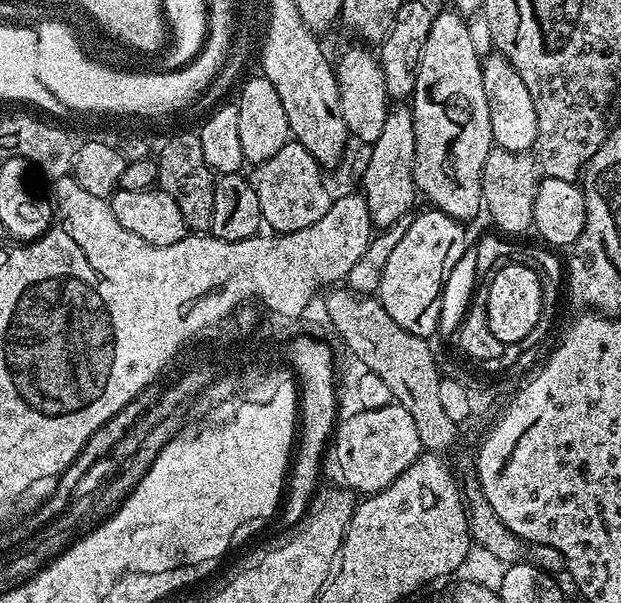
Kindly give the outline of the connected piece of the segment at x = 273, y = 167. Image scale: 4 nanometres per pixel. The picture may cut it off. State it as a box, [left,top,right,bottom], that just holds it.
[252,140,332,235]

